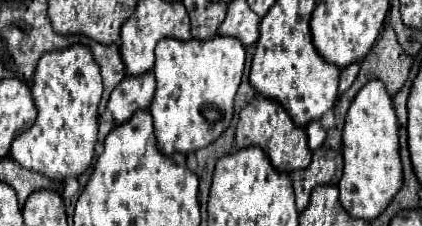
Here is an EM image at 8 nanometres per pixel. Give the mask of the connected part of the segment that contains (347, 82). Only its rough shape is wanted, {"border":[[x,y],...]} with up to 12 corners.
{"border":[[359,65],[341,69],[339,93],[351,87]]}

